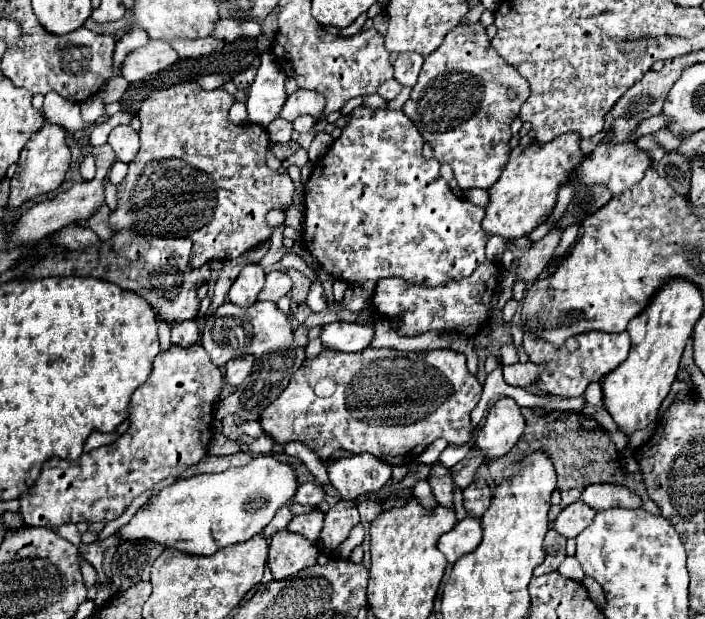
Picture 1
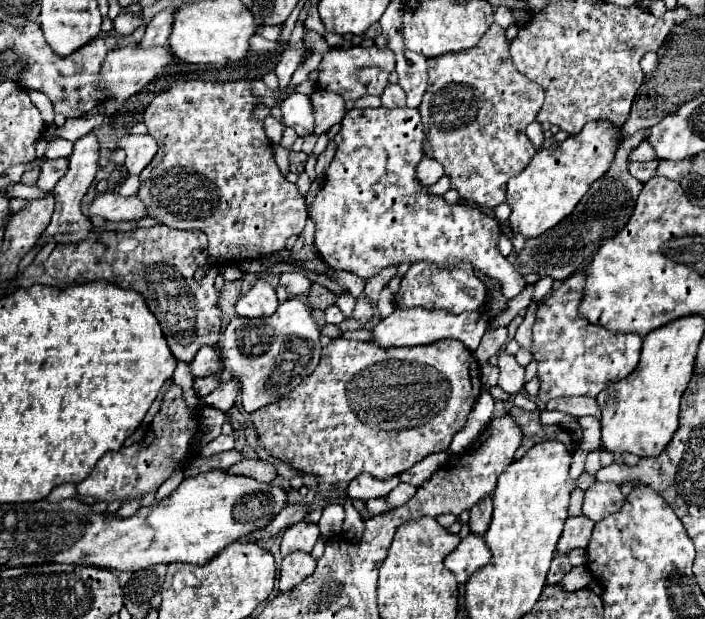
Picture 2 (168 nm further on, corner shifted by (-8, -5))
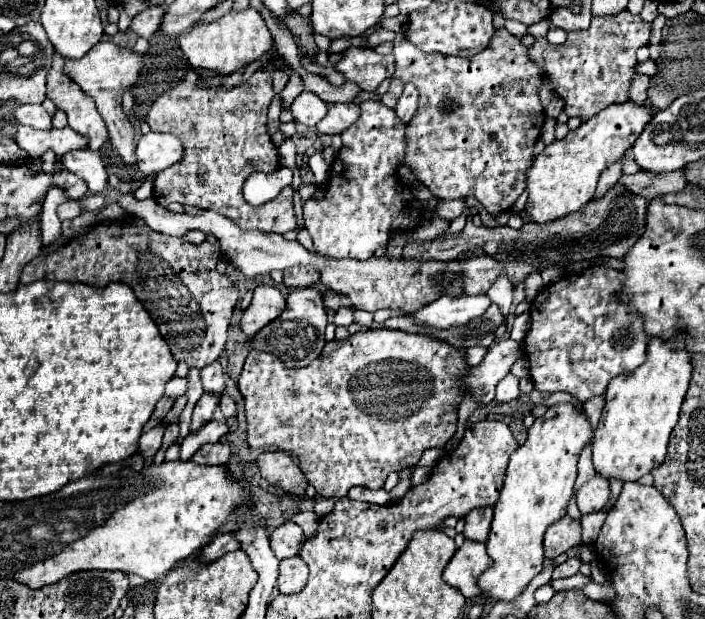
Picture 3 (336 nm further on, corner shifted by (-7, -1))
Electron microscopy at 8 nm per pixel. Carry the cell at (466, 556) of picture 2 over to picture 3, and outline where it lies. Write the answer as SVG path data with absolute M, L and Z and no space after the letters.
M466 539L444 569L444 581L456 587L464 597L478 595L478 577L492 565L486 545Z

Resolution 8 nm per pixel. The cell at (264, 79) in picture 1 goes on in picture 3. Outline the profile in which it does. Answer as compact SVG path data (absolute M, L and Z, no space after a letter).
M302 91L290 105L294 121L314 127L326 115L326 103L312 91Z

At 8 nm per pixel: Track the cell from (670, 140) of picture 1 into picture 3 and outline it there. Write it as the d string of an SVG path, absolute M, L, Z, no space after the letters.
M622 159L616 161L614 165L610 165L610 167L602 173L602 177L600 177L600 181L598 181L598 189L596 189L596 193L604 193L612 183L618 181L620 175L622 175Z

